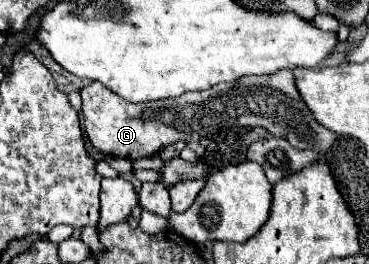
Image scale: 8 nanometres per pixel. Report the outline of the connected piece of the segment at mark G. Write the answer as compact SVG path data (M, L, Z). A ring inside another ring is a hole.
M281 70L269 76L241 76L235 82L229 84L217 84L205 92L189 92L185 96L169 98L169 100L155 100L155 102L127 102L115 92L111 92L107 86L101 82L91 82L81 90L83 98L83 126L85 134L89 136L91 144L107 154L107 156L119 156L119 158L129 158L129 160L139 160L147 156L155 156L161 148L175 144L177 140L191 142L191 140L201 140L201 138L211 138L223 128L265 128L273 136L285 138L293 148L299 150L313 150L317 154L325 154L331 150L331 146L337 140L337 134L321 126L317 120L313 120L311 110L303 102L297 86L295 86L295 76L293 70Z

